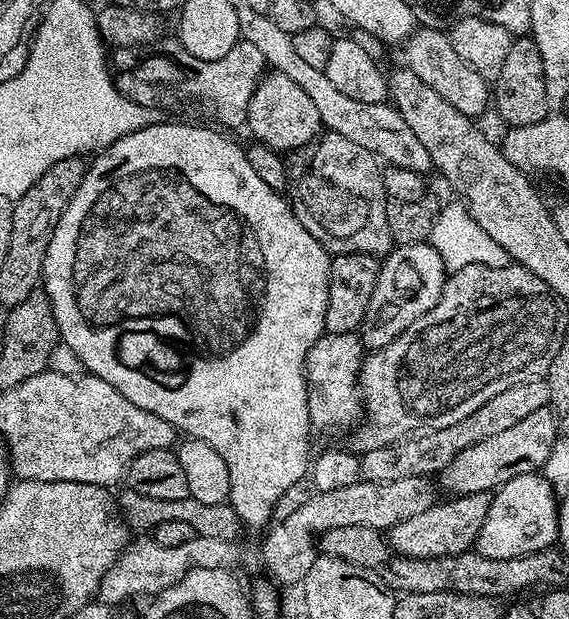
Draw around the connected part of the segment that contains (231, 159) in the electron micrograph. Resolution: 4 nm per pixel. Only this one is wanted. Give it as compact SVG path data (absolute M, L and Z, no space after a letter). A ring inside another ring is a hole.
M159 120L154 126L139 128L139 132L131 132L100 151L92 159L94 162L88 163L75 196L71 196L53 235L49 237L41 277L43 292L49 298L57 321L60 341L79 356L82 367L96 378L107 380L107 384L127 396L131 404L155 412L155 416L163 416L163 420L182 435L211 444L211 448L227 460L231 476L228 503L239 516L242 527L268 527L280 496L291 484L306 477L311 466L305 361L307 352L311 352L311 344L325 333L331 255L322 248L319 240L315 240L315 236L311 236L311 232L307 232L307 228L303 228L303 224L299 224L288 201L259 180L255 168L247 164L244 149L224 138L220 129L217 130Z

